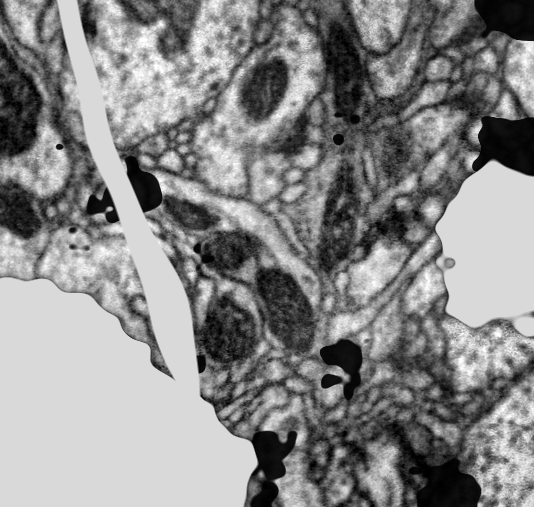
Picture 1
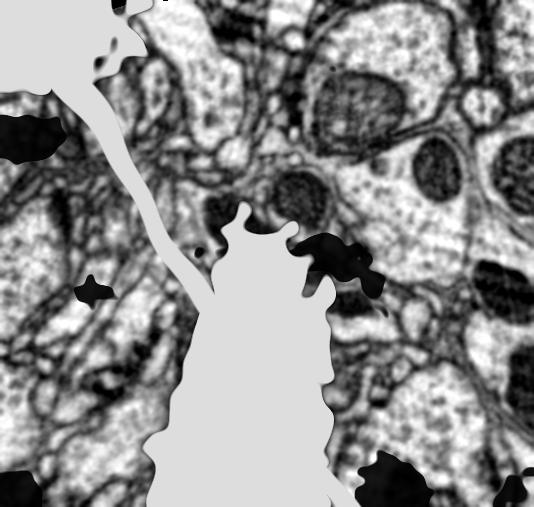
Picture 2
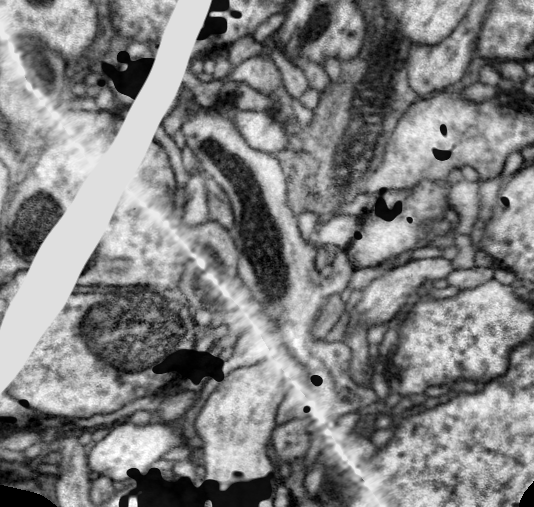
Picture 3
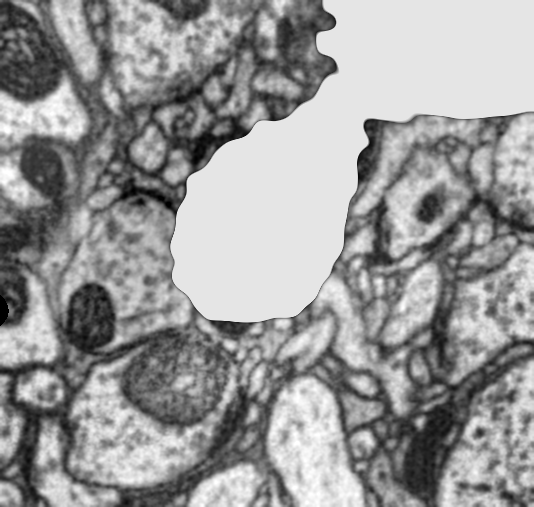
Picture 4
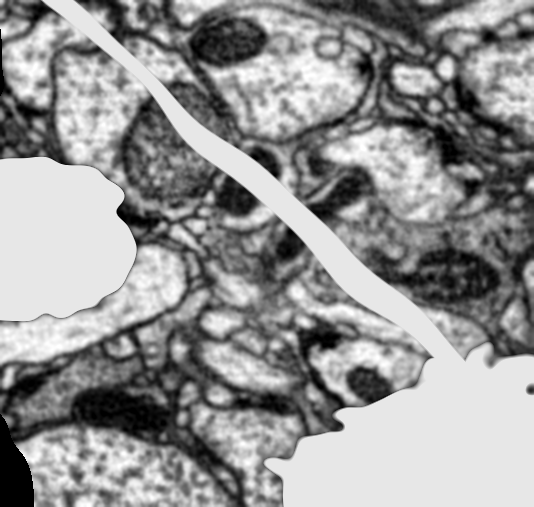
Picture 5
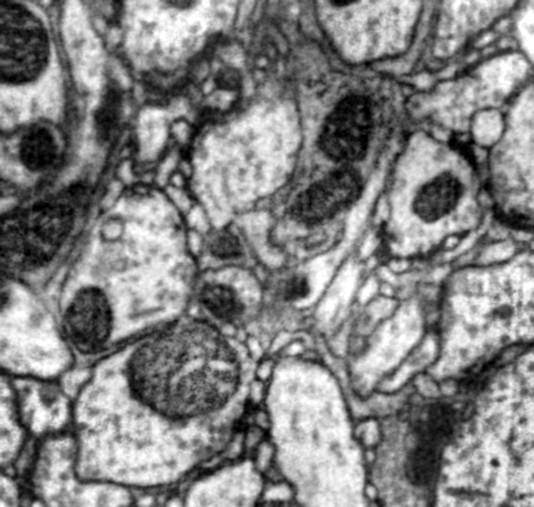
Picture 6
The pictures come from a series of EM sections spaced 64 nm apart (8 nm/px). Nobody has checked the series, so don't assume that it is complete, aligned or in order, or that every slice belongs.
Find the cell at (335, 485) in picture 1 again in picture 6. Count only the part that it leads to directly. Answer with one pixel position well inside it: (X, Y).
(368, 432)

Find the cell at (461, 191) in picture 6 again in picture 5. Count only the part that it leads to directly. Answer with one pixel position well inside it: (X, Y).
(375, 383)

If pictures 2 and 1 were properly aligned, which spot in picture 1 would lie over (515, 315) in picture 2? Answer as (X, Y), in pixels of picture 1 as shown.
(8, 178)

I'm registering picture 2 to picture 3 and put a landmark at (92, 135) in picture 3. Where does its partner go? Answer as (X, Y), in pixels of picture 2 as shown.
(423, 267)

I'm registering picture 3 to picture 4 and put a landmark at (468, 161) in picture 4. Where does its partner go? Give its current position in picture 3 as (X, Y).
(475, 191)

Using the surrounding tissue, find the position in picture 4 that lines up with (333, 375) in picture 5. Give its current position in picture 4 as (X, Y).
(420, 235)

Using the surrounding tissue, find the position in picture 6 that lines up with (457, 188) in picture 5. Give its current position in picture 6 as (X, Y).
(268, 117)

